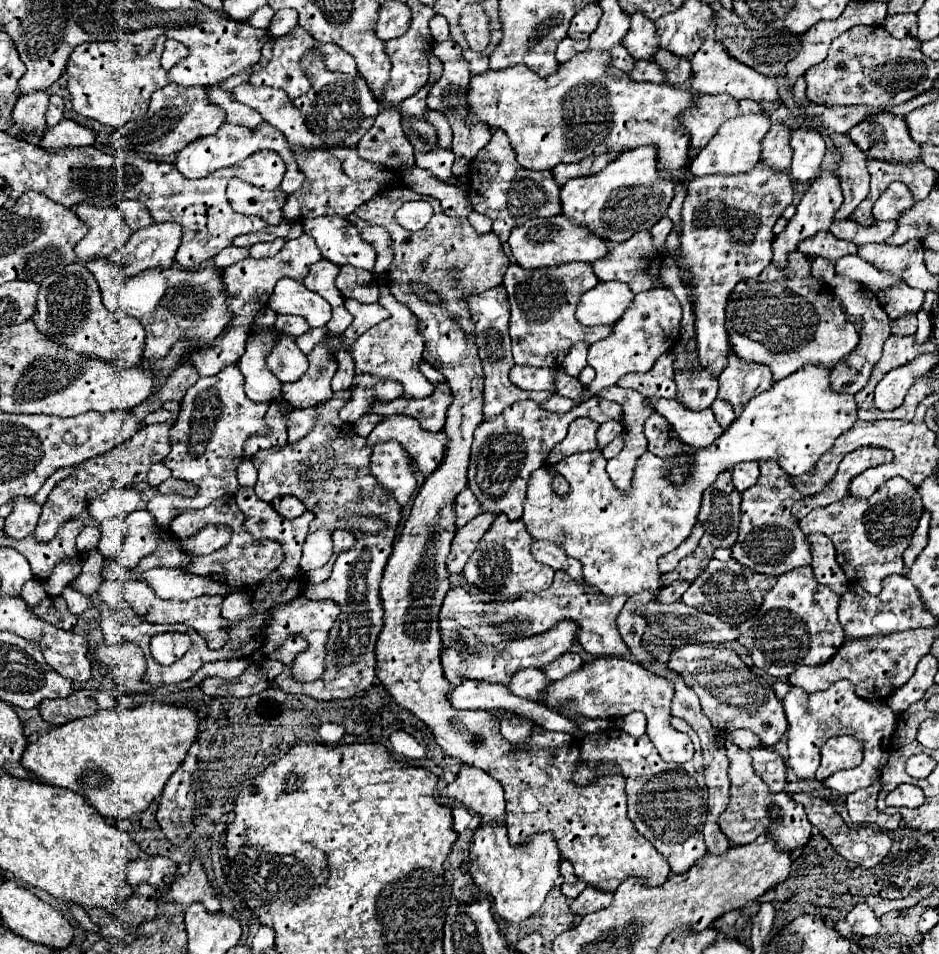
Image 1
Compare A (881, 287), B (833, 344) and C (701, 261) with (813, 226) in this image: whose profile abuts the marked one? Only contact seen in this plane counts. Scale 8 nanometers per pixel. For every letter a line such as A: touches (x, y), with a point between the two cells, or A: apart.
A: apart
B: touches (786, 261)
C: touches (771, 249)

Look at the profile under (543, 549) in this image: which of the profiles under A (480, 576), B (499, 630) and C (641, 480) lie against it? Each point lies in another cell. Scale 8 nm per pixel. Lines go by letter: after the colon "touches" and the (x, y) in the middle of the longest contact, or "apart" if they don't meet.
A: touches (537, 560)
B: touches (570, 576)
C: touches (566, 553)

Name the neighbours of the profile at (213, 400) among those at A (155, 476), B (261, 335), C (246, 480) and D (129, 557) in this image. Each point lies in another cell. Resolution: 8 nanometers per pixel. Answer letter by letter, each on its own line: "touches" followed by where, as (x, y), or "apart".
A: touches (168, 467)
B: touches (244, 388)
C: touches (236, 473)
D: touches (154, 523)

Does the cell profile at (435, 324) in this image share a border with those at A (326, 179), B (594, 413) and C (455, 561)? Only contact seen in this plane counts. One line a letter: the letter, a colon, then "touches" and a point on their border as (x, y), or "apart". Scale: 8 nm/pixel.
A: touches (368, 200)
B: touches (470, 453)
C: touches (448, 554)

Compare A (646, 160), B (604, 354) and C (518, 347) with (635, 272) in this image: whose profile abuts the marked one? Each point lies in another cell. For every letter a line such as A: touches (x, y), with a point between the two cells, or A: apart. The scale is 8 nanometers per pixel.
A: touches (631, 236)
B: touches (649, 289)
C: touches (594, 273)

